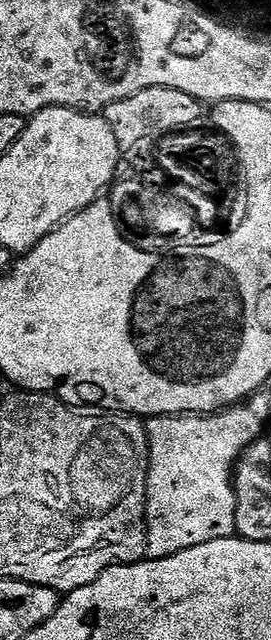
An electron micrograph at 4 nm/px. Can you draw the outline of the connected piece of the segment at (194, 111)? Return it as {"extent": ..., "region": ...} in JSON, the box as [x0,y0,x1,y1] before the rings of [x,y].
{"extent":[103,86,206,150],"region":[[[154,86],[146,90],[138,90],[138,94],[130,94],[130,98],[122,98],[110,107],[103,109],[104,120],[114,132],[116,144],[122,150],[132,150],[143,140],[155,142],[163,137],[179,134],[191,129],[206,112],[205,105],[195,100],[182,90],[170,90],[162,86]]]}

